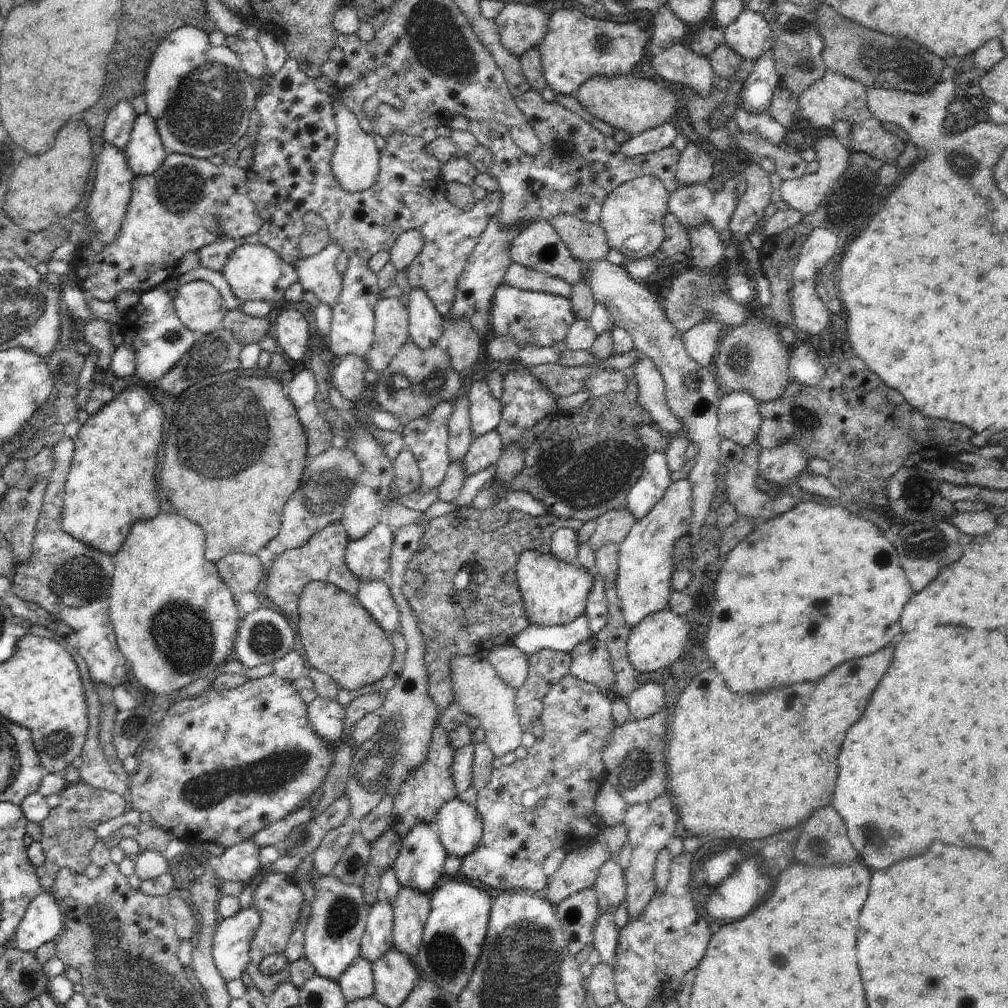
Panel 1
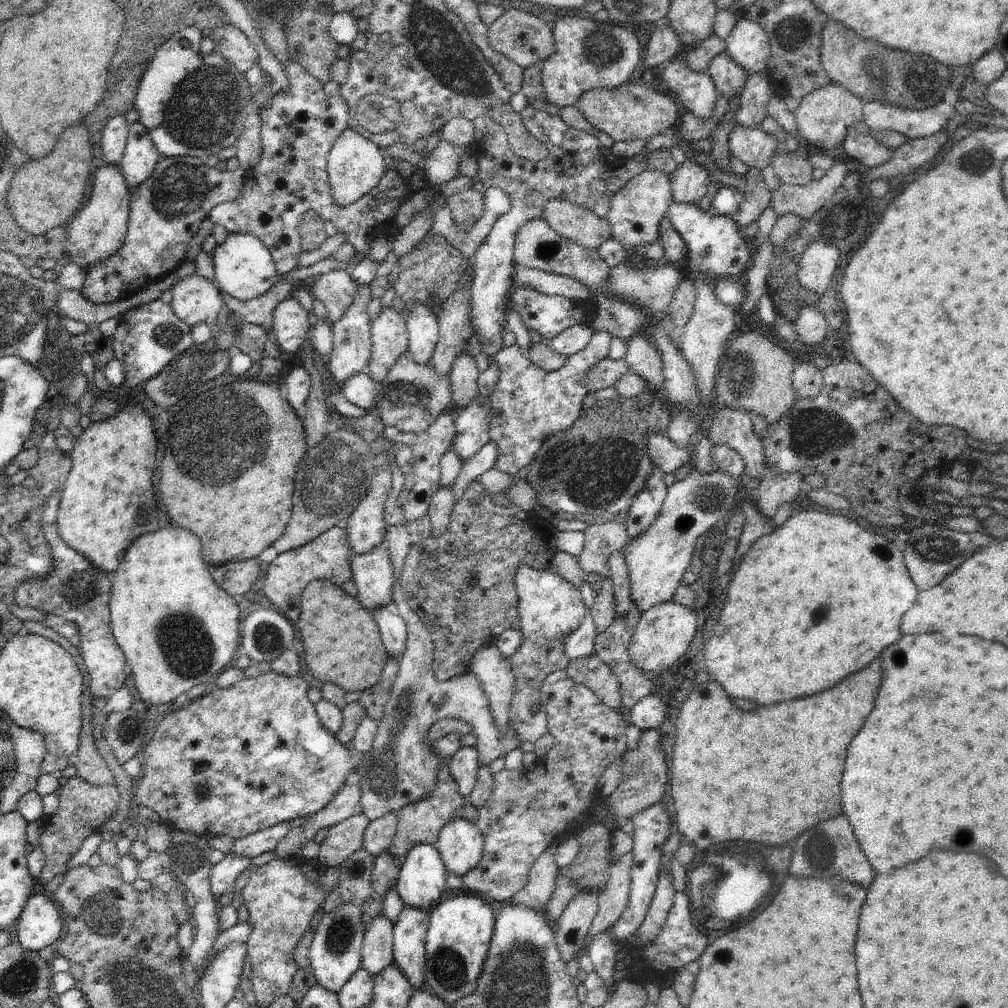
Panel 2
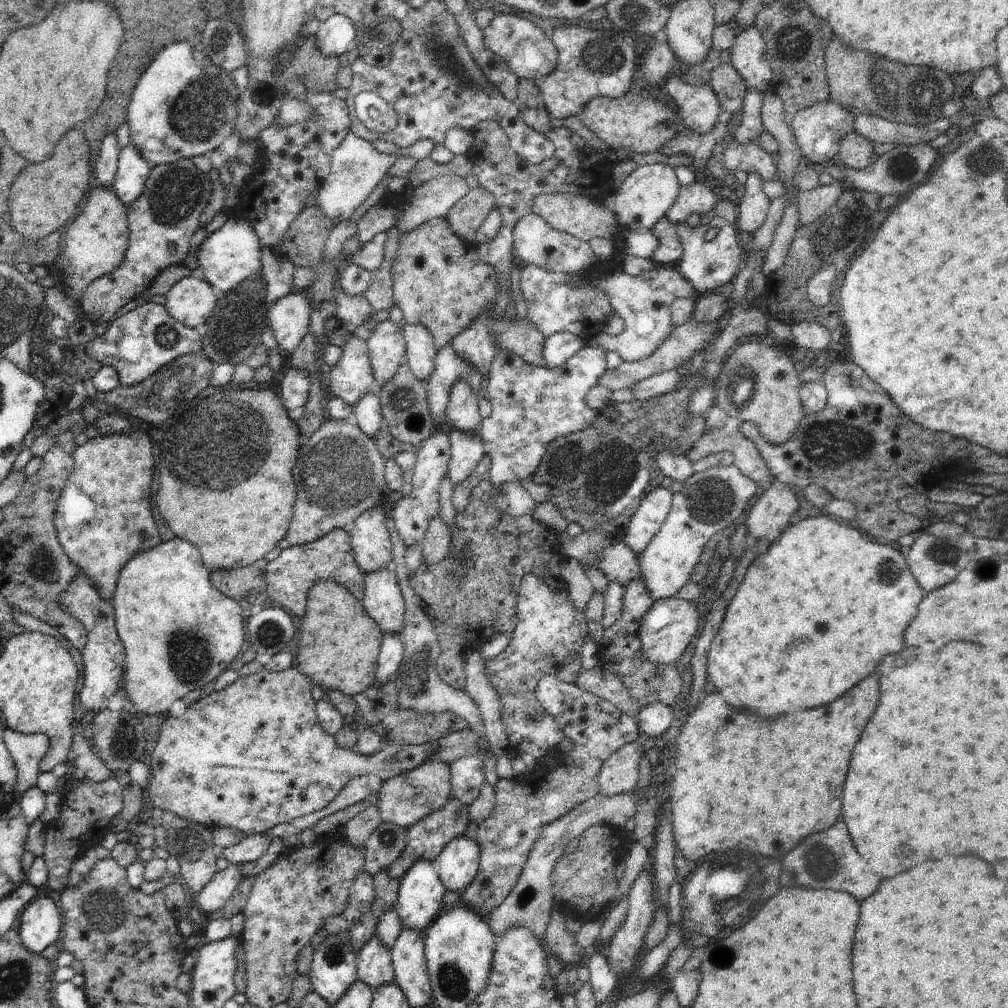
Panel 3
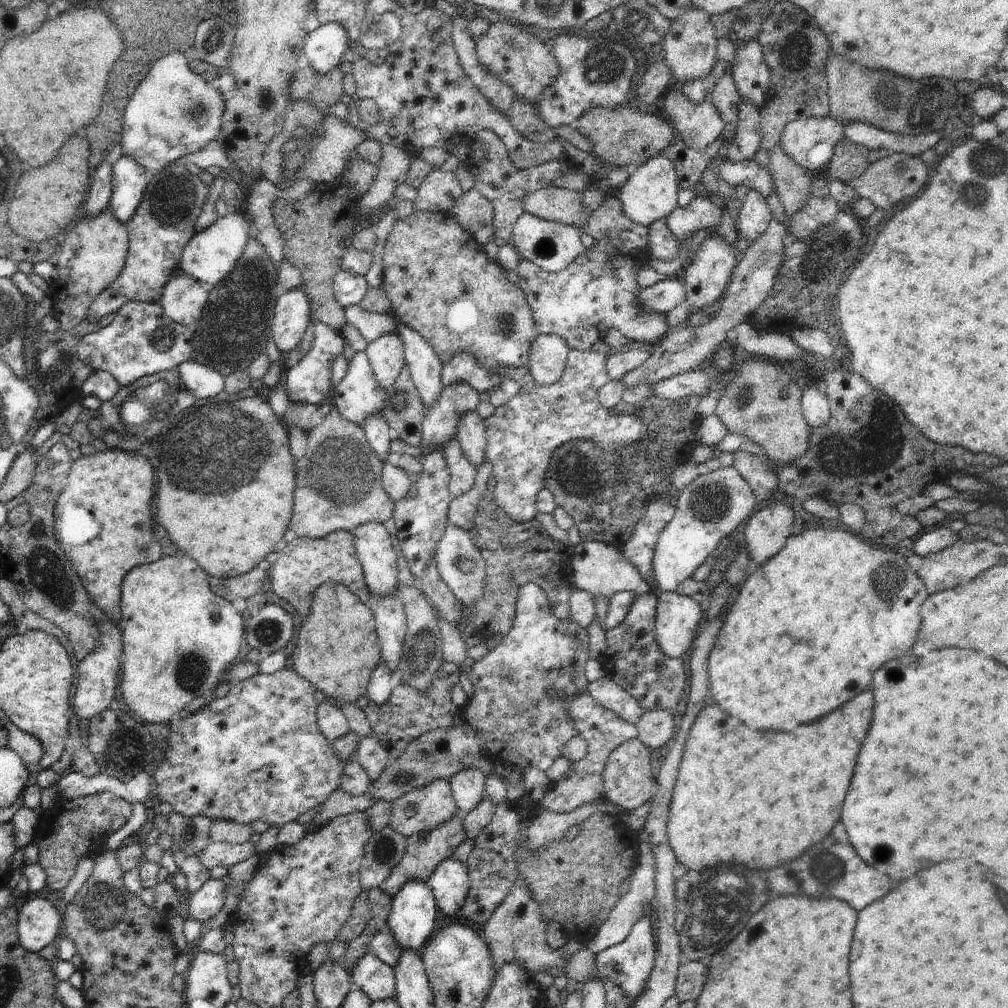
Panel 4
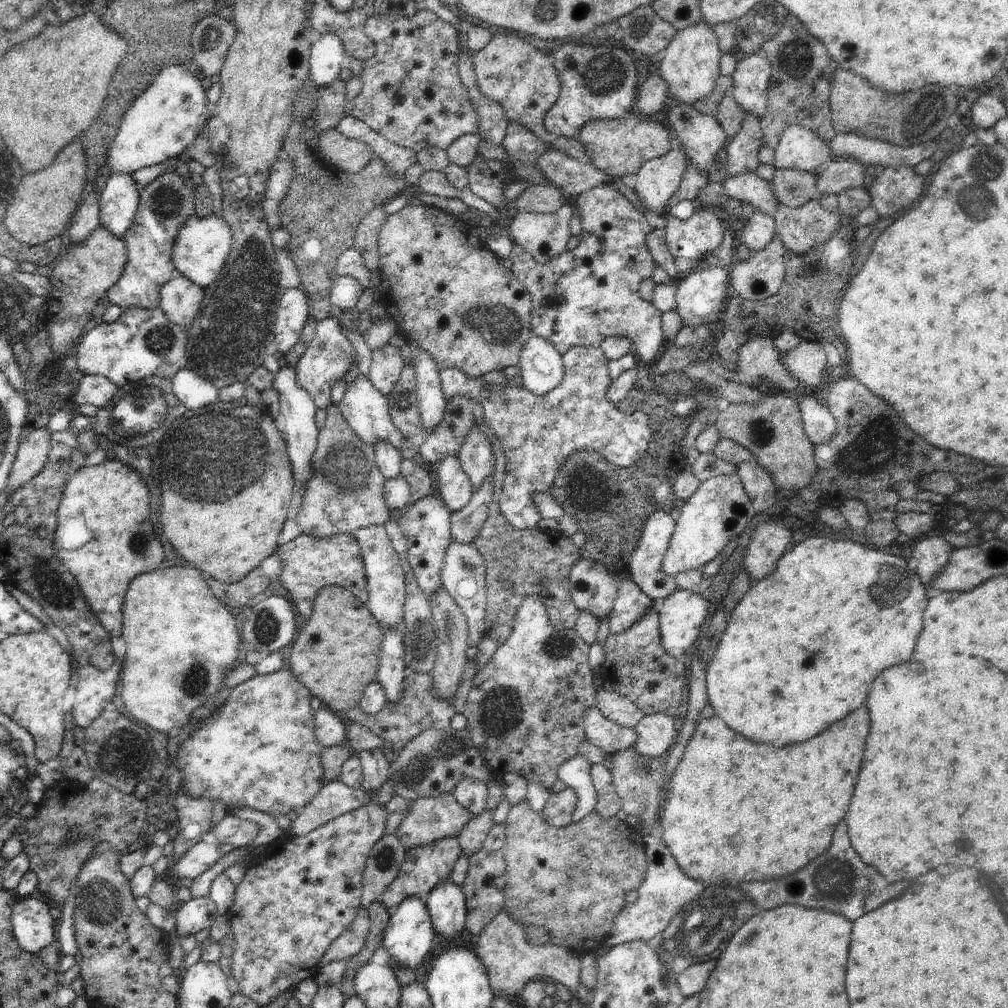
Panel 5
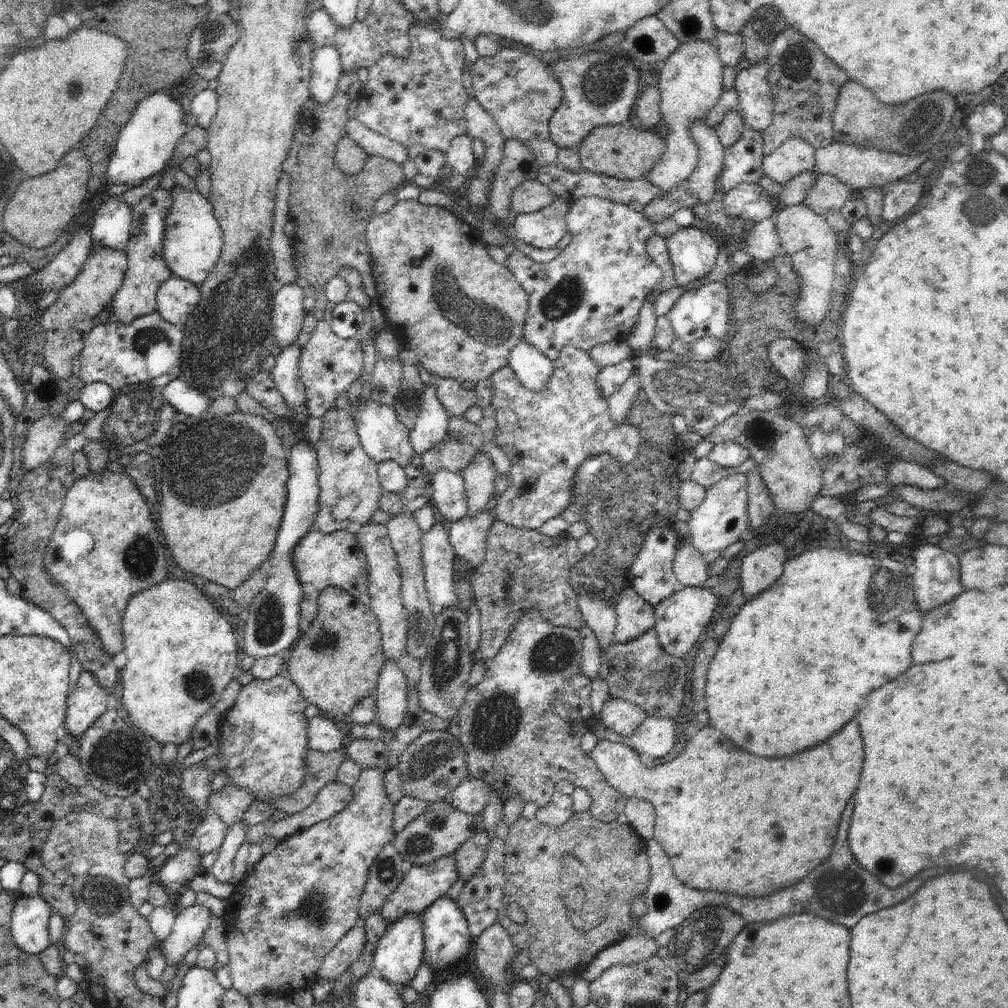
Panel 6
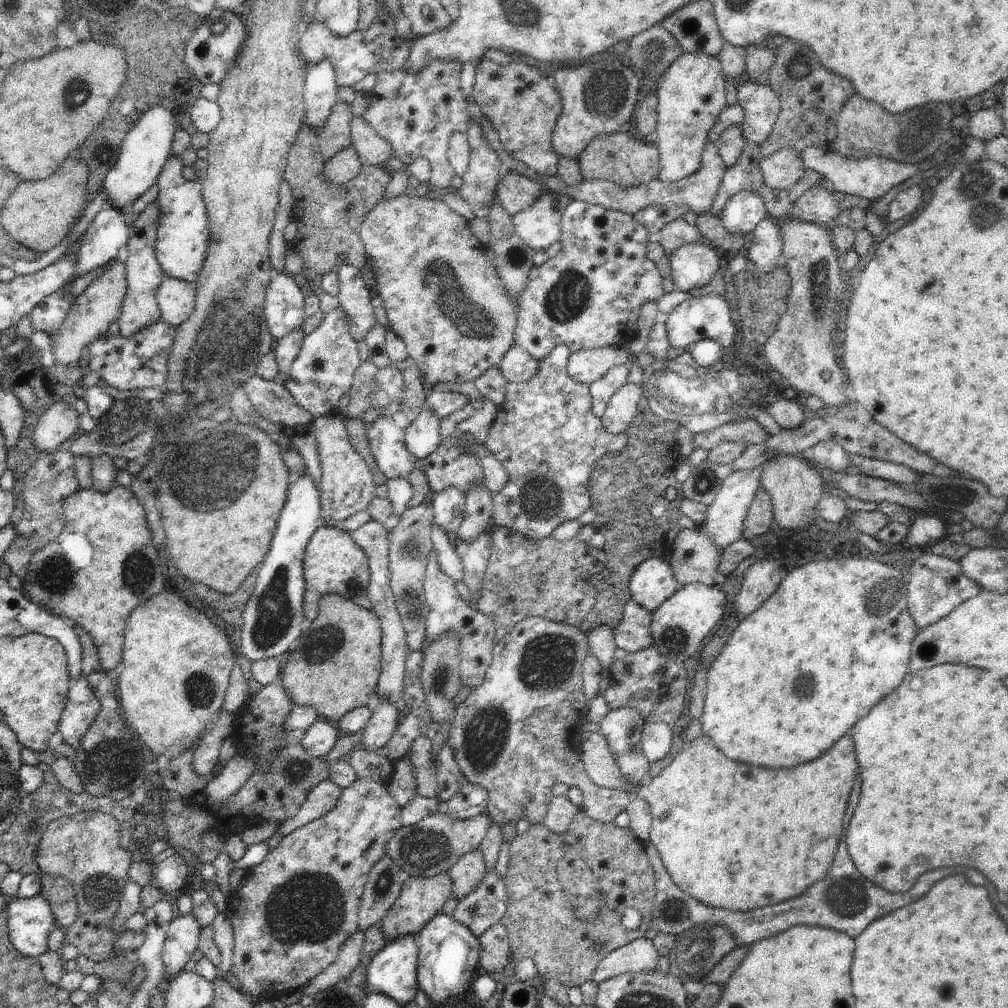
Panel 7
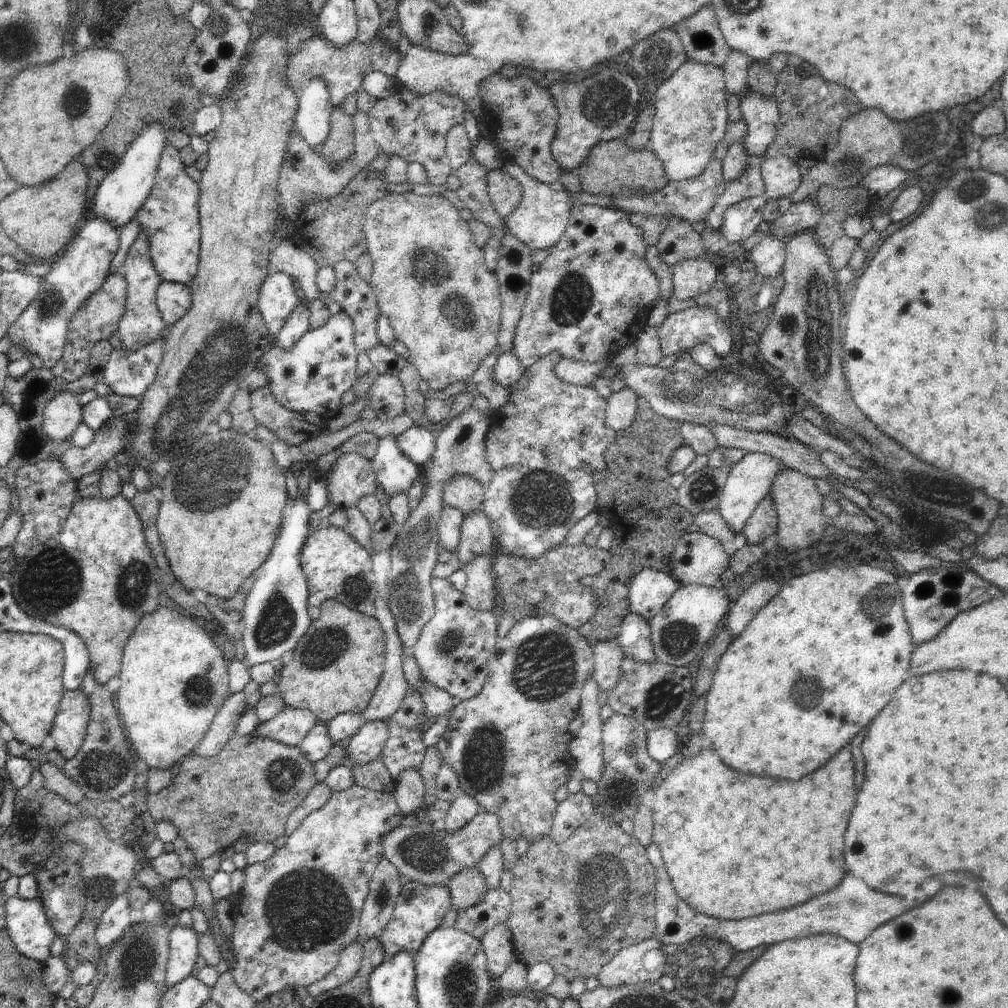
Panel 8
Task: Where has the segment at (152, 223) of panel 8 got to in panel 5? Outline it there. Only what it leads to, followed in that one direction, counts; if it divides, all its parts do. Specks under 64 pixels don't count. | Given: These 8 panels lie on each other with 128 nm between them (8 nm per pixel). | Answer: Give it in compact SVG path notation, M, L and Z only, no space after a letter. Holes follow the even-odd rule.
M195 213L190 218L186 218L186 224L180 228L176 236L176 242L172 246L172 262L182 276L205 289L222 272L226 258L232 250L232 242L234 242L232 230L222 218L214 213L200 218Z

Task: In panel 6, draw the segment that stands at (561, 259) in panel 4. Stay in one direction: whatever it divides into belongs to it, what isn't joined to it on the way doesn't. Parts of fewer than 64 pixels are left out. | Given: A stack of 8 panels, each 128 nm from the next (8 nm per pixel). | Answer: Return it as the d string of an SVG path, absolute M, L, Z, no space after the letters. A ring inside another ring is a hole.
M556 196L542 210L517 215L511 225L512 233L532 248L556 248L567 232L566 214L570 207L566 199Z

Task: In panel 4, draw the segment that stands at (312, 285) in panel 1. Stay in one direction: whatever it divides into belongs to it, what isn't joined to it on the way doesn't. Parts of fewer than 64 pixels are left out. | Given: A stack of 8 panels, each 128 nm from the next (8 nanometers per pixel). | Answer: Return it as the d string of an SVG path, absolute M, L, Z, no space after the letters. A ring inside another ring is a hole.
M349 306L345 308L345 319L360 331L368 343L378 340L384 334L396 334L398 326L394 324L394 315L389 313L371 313L362 310L362 306Z

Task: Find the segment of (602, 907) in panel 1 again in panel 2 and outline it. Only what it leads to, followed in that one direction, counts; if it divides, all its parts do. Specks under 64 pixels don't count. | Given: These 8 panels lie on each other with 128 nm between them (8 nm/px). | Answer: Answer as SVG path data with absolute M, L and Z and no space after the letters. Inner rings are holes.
M630 851L611 863L610 878L604 890L599 893L598 910L586 934L587 944L598 934L614 926L614 923L622 916L629 901L633 860L634 852Z

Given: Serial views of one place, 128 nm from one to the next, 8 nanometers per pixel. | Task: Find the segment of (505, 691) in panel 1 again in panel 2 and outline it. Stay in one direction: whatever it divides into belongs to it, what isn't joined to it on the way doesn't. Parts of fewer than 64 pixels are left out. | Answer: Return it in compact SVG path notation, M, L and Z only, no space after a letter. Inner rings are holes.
M406 525L391 526L386 539L394 580L396 580L392 593L394 611L404 619L407 641L406 650L399 660L399 670L388 704L384 707L384 718L377 726L374 746L370 752L366 752L360 758L360 764L356 768L360 776L360 790L362 790L359 804L362 806L362 813L370 821L386 814L397 814L404 806L412 802L420 802L422 798L434 792L438 770L444 762L441 757L432 752L431 744L426 744L426 734L430 726L434 726L434 723L440 719L454 717L472 724L482 766L490 766L496 758L505 757L514 748L521 746L512 728L500 734L496 724L491 722L494 716L488 708L488 698L480 686L480 680L473 676L472 670L468 668L463 675L455 676L447 681L436 680L431 670L433 640L418 614L410 608L400 582L405 558L412 545Z

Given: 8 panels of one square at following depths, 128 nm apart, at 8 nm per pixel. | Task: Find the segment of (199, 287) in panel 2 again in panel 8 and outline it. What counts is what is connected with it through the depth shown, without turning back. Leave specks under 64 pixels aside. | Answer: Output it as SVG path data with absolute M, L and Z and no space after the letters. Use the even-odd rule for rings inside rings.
M162 281L155 297L158 310L169 328L172 328L192 306L189 284Z

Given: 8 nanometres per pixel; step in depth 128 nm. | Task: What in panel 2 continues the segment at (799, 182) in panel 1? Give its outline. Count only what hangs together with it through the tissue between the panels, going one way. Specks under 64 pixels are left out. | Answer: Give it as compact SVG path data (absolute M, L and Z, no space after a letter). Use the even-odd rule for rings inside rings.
M835 162L822 179L812 179L810 184L804 186L781 183L779 188L773 191L770 202L777 218L788 213L800 216L803 221L812 218L842 186L849 173L845 162Z

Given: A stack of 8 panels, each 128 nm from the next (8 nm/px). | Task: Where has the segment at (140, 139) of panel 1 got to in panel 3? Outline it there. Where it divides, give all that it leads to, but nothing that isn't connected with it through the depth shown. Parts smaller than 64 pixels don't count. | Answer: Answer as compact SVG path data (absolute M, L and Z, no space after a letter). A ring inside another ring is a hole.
M128 142L120 152L116 176L112 183L112 190L124 206L129 207L142 196L151 169L151 164L140 156L140 149L134 146L134 142Z

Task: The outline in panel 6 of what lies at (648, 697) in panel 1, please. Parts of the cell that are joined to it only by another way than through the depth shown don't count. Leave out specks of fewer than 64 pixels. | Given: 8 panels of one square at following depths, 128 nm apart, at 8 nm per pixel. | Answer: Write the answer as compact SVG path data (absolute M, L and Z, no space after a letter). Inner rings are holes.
M646 717L634 734L622 736L606 728L606 740L623 743L633 751L658 760L672 750L676 741L676 723L669 718Z

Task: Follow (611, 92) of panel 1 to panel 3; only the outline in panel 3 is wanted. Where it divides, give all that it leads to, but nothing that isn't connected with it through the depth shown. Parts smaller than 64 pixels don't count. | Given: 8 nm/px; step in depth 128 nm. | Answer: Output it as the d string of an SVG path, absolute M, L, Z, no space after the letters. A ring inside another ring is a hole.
M648 89L628 91L628 94L615 99L596 96L577 117L588 130L594 132L602 142L606 142L608 148L616 152L620 148L626 148L636 154L656 152L670 143L682 130L678 113L664 102L656 100Z

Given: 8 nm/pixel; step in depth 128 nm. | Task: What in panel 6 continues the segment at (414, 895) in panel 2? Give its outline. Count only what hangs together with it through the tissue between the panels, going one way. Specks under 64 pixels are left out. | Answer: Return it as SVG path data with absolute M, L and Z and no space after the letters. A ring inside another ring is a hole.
M404 914L398 922L394 922L390 930L386 931L374 950L372 972L378 974L378 978L393 984L398 990L403 989L404 986L410 986L410 982L422 963L425 944L421 920L422 917L416 914Z

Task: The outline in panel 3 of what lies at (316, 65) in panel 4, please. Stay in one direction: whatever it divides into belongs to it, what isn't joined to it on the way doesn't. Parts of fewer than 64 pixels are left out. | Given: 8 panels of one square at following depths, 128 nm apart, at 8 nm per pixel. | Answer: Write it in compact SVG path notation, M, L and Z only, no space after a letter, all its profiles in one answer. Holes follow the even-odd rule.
M333 14L322 22L314 34L315 45L324 56L340 56L361 40L350 18L344 14Z

